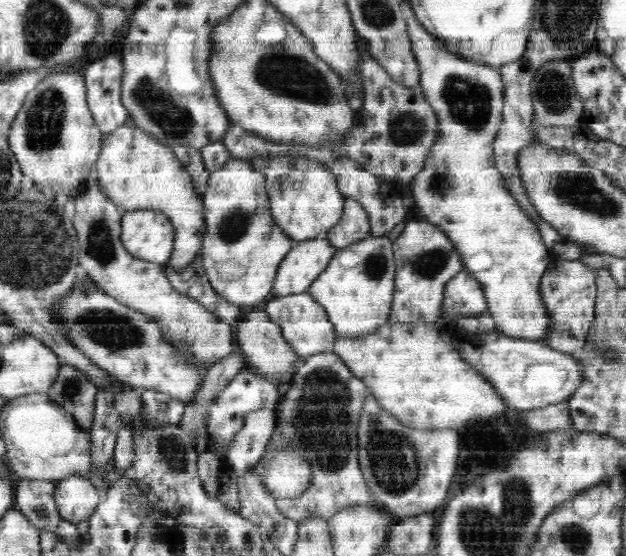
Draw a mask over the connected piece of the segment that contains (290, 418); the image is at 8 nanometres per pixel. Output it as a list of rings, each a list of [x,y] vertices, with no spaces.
[[[322,351],[305,358],[297,365],[296,372],[290,381],[290,392],[281,398],[282,404],[277,404],[276,412],[279,412],[279,423],[272,432],[271,442],[267,447],[264,458],[272,458],[272,454],[284,450],[284,446],[290,444],[297,451],[297,456],[310,463],[313,471],[311,486],[304,490],[298,498],[277,499],[278,510],[287,518],[296,523],[306,518],[322,518],[329,522],[334,514],[348,508],[348,506],[372,506],[376,508],[380,503],[370,492],[365,482],[358,461],[358,425],[364,399],[367,397],[367,388],[362,379],[354,376],[352,369],[334,353],[334,351]]]

